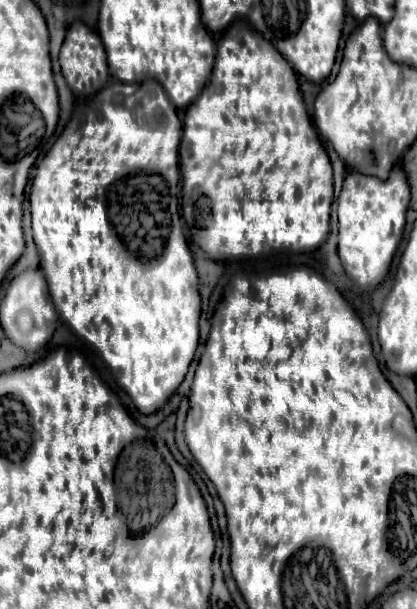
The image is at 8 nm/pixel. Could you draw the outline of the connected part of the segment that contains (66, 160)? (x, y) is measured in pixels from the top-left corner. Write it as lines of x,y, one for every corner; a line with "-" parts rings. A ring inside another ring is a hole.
114,79
106,89
100,91
100,103
88,101
86,105
78,107
64,133
56,139
48,155
38,165
30,191
34,243
40,253
40,269
48,281
50,299
56,305
56,311
80,337
100,351
122,389
144,415
156,413
164,407
164,403
184,381
188,365
194,359
200,339
198,275
192,253
184,239
179,213
172,215
172,227
167,229
169,232
164,249
158,259
140,261
140,257
128,253
124,243
114,233
108,213
96,199
96,193
112,185
116,179
136,173
162,175
168,187
176,187
180,179
180,135
182,123
176,115
176,109
156,81
146,81
142,85
120,85
120,81

